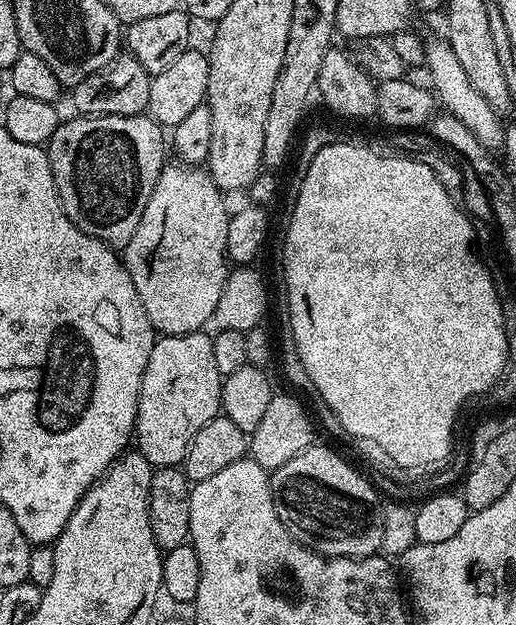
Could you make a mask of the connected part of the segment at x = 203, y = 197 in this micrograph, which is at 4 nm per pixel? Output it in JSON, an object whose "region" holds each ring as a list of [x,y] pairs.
{"region":[[[183,163],[165,164],[160,173],[158,183],[150,195],[150,203],[146,203],[146,211],[142,211],[142,219],[138,219],[138,228],[134,235],[130,235],[130,243],[123,246],[122,260],[130,279],[134,279],[134,291],[138,291],[138,299],[142,299],[142,307],[150,319],[152,328],[160,335],[182,335],[183,333],[199,333],[211,322],[214,315],[214,307],[218,307],[218,298],[222,295],[222,287],[226,283],[230,272],[229,262],[226,260],[226,231],[230,209],[224,206],[225,194],[214,183],[214,179],[208,174],[207,168],[199,165],[185,165]]]}

